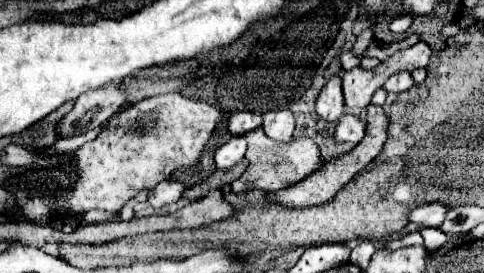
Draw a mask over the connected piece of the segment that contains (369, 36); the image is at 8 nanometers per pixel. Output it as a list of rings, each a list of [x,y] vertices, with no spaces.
[[[366,28],[360,32],[360,36],[356,38],[356,44],[354,44],[354,54],[362,54],[364,48],[374,42],[374,30],[372,28]]]

